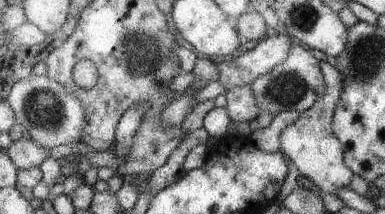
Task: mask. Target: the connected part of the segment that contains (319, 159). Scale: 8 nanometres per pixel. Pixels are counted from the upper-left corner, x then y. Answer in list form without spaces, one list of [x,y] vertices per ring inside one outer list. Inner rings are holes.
[[[319,60],[319,70],[323,74],[325,94],[315,99],[315,102],[307,110],[299,113],[295,122],[291,122],[281,130],[279,146],[301,175],[309,178],[319,190],[333,195],[339,188],[348,187],[351,176],[353,176],[353,172],[343,162],[343,148],[331,132],[333,109],[339,94],[341,94],[343,80],[341,80],[341,74],[333,68],[333,65],[326,61]]]

